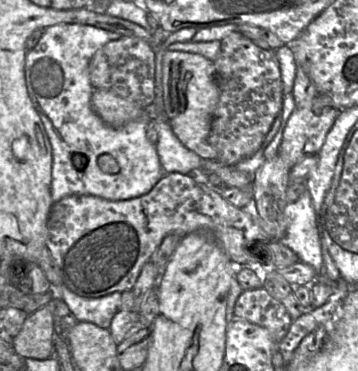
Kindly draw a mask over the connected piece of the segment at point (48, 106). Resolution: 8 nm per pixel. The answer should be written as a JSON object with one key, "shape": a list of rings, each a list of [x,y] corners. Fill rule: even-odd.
{"shape":[[[57,24],[46,28],[37,45],[26,52],[25,83],[28,95],[39,115],[52,147],[51,198],[55,203],[70,195],[92,195],[106,200],[128,200],[147,194],[164,176],[156,145],[147,138],[147,127],[152,121],[150,111],[120,128],[107,125],[93,110],[91,96],[94,91],[89,77],[89,62],[106,43],[122,35],[91,25]],[[102,154],[111,155],[118,163],[119,172],[106,173],[98,165]]]}

